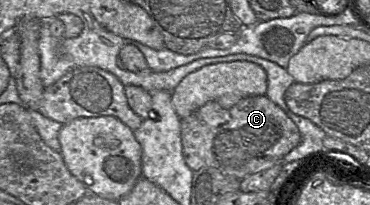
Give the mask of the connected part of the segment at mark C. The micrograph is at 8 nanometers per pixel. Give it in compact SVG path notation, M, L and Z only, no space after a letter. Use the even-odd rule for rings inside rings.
M265 95L243 98L229 109L223 108L216 101L209 101L180 120L180 137L184 161L193 172L211 167L240 180L282 162L283 157L301 141L296 124Z

